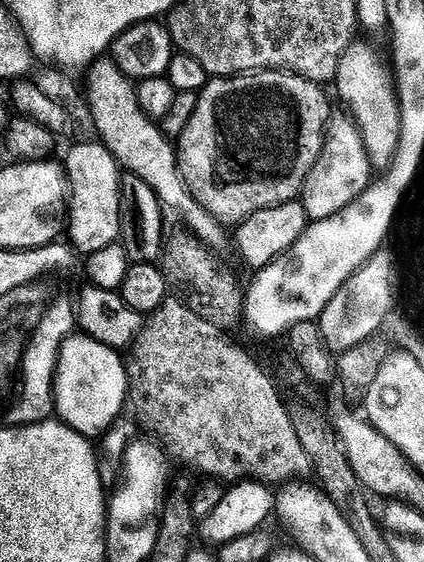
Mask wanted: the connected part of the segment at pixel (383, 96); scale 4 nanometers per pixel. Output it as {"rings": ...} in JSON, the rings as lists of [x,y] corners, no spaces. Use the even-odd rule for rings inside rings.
{"rings":[[[353,42],[344,51],[336,70],[334,87],[337,87],[341,99],[348,105],[358,132],[364,143],[371,166],[378,171],[388,169],[397,155],[401,137],[400,104],[391,74],[384,69],[375,51],[368,45]]]}

